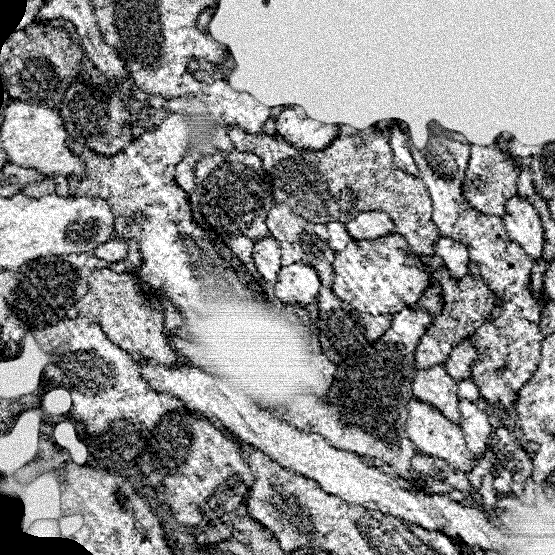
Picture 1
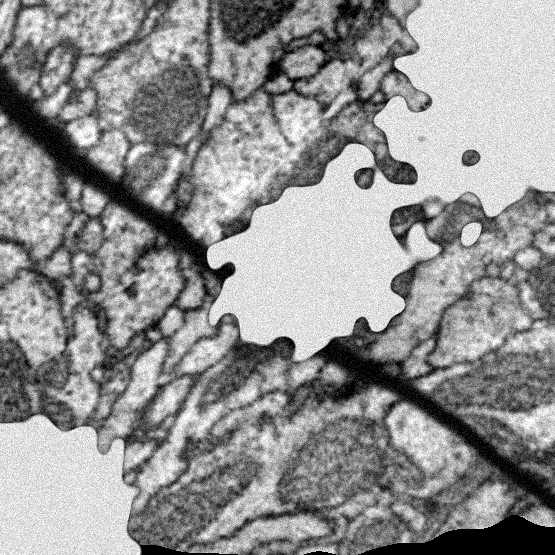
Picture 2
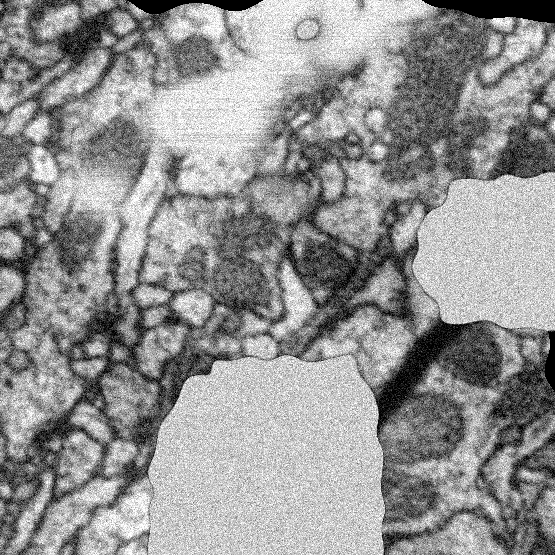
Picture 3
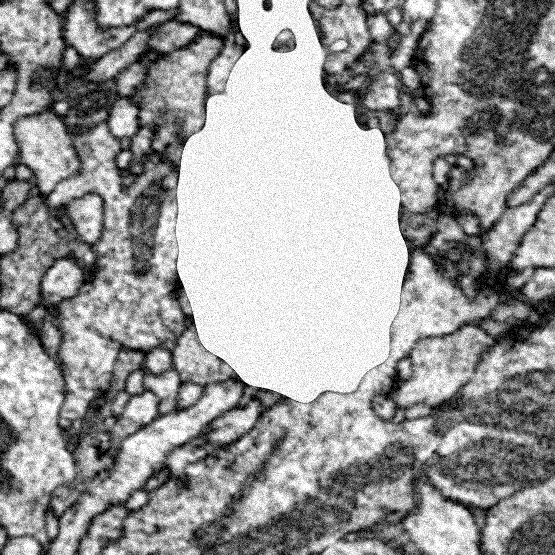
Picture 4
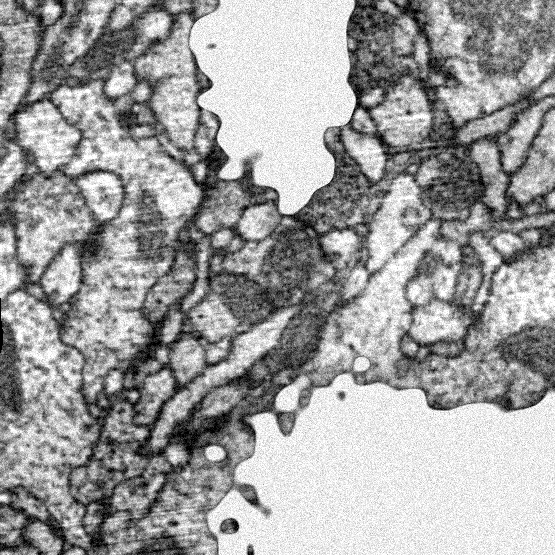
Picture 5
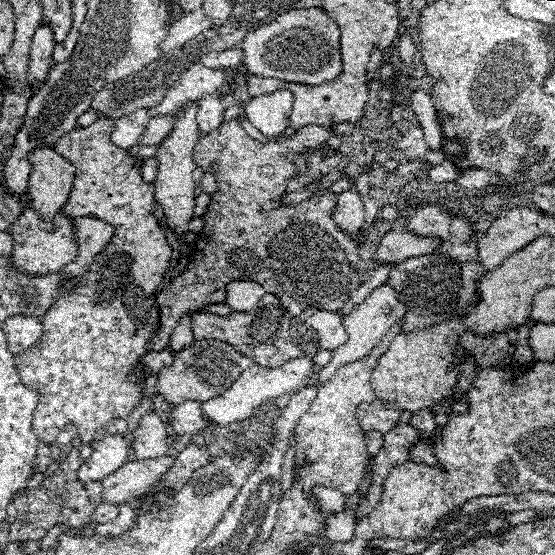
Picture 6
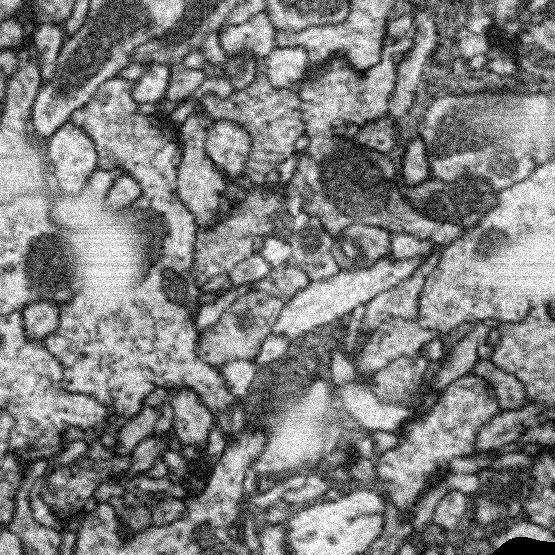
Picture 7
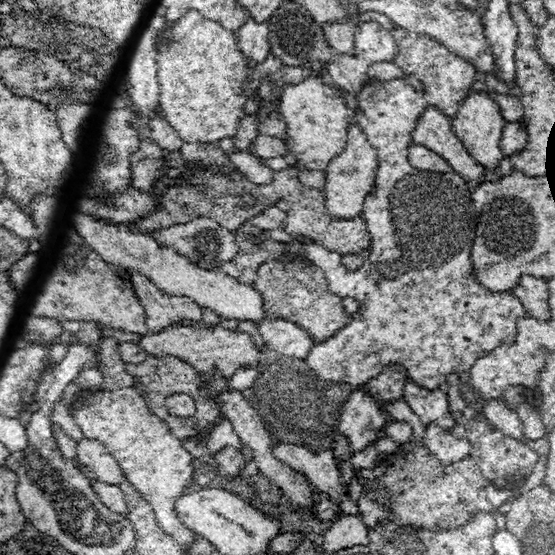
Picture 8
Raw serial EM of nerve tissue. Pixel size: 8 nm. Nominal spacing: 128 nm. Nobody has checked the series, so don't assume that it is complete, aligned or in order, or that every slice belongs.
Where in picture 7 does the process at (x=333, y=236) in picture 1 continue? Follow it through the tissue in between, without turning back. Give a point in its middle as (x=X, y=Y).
(x=276, y=252)

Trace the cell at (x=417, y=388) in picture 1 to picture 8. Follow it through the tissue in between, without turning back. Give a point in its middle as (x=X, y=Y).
(x=431, y=407)

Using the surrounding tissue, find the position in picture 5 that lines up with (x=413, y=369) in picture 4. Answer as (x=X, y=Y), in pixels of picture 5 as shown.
(x=432, y=302)

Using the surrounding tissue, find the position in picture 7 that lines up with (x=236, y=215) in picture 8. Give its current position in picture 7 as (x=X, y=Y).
(x=322, y=215)

